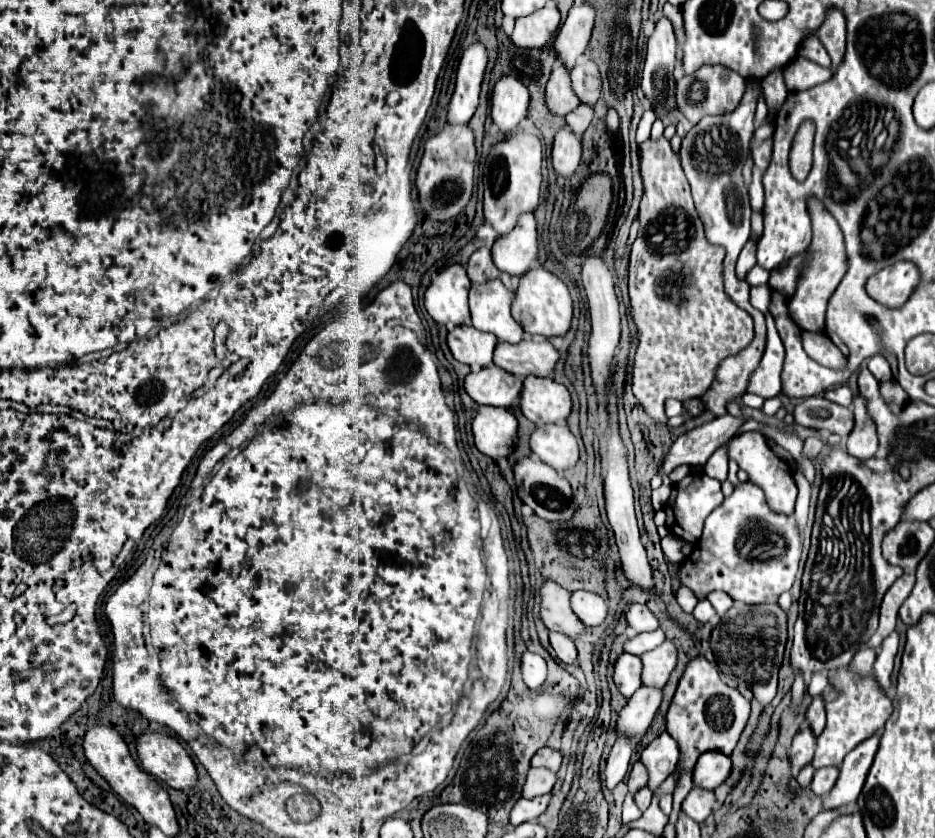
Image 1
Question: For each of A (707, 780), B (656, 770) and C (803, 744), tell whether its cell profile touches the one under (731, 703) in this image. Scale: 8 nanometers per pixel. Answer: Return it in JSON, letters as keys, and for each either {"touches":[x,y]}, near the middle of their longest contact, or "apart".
{"A":{"touches":[708,752]},"B":{"touches":[678,749]},"C":"apart"}

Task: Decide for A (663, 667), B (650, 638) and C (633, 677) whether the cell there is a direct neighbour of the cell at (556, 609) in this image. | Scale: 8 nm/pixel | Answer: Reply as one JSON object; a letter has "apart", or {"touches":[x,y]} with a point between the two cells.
{"A":"apart","B":"apart","C":"apart"}

